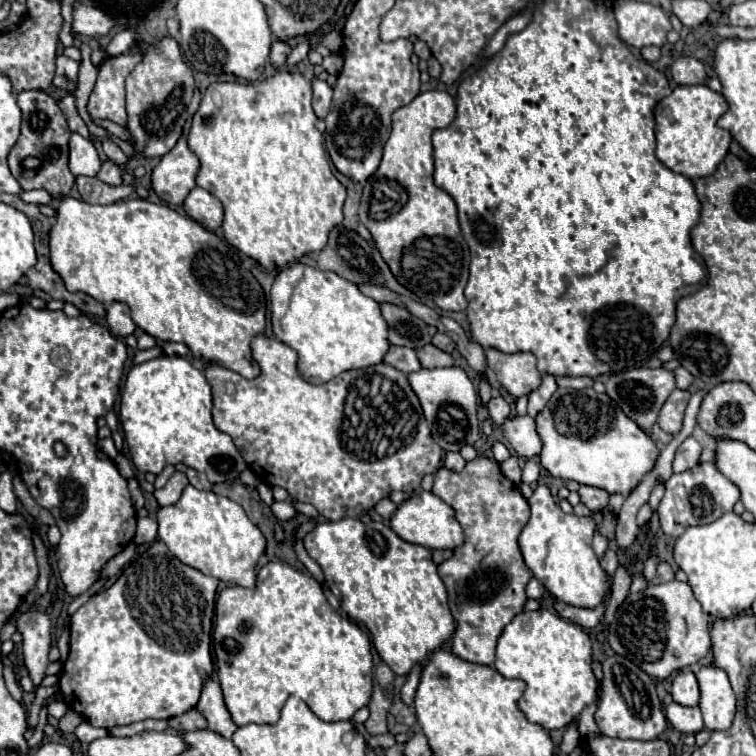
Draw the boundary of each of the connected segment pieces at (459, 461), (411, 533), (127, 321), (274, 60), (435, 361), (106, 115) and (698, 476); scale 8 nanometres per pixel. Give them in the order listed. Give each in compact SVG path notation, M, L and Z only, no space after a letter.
M447 453L443 467L451 469L451 471L463 471L465 469L465 459L459 453Z
M419 491L399 505L391 517L391 529L407 543L423 545L427 549L457 549L463 545L463 531L455 519L453 509L429 491Z
M117 301L107 307L107 325L109 325L109 331L121 339L133 335L133 331L135 331L135 323L131 319L129 307L125 303L117 303Z
M273 41L273 45L271 45L271 65L273 65L275 69L283 67L283 65L285 65L285 59L287 59L287 55L289 55L289 53L291 53L289 43Z
M425 345L421 351L417 351L417 357L421 361L421 365L425 369L435 369L435 367L453 367L455 361L449 353L433 347L433 345Z
M129 51L117 57L107 57L99 65L97 83L87 101L87 111L91 117L127 125L125 79L141 59L143 55L139 51Z
M699 463L697 467L673 473L665 483L665 495L659 503L657 515L665 535L679 537L691 525L707 525L719 519L723 513L733 511L733 505L739 501L739 487L731 483L715 463Z

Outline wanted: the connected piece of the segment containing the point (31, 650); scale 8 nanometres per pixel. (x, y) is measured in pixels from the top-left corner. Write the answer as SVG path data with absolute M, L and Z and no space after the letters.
M25 611L17 619L17 629L23 635L23 661L33 685L41 685L49 665L51 619L47 613Z

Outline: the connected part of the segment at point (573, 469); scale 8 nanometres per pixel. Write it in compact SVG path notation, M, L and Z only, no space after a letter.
M591 387L581 391L557 389L535 421L537 433L543 439L541 465L553 477L599 487L609 495L621 493L627 497L641 483L645 473L653 469L661 453L651 433L629 419L609 395L595 393Z

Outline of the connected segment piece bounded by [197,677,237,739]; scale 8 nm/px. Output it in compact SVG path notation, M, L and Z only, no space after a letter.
M213 677L207 679L207 683L203 687L201 699L197 703L197 711L207 719L211 731L219 733L225 739L233 737L237 725L233 723L233 719L231 719L231 715L229 715L229 711L225 707L221 687L219 687L219 683Z

